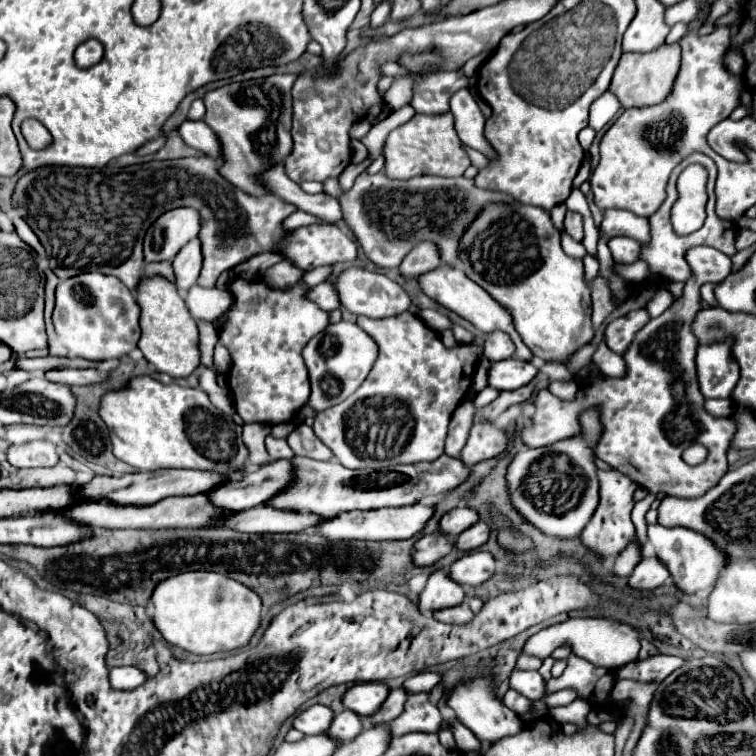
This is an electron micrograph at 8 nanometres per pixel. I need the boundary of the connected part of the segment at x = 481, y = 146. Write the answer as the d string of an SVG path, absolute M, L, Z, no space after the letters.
M455 91L455 95L451 95L451 113L455 117L455 131L459 135L459 139L481 151L485 157L493 157L493 149L489 147L487 139L483 137L483 125L485 125L485 117L481 115L477 103L473 101L473 95L469 91Z

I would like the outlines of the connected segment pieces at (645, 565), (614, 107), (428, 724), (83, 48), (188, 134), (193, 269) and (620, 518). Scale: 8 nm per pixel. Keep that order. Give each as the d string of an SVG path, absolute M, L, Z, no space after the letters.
M649 555L637 563L635 571L629 577L629 587L639 591L651 591L663 585L667 577L669 577L669 571L663 567L663 563L655 555Z
M605 91L599 99L595 99L595 103L591 105L591 111L589 111L589 127L599 131L617 111L621 109L619 101L615 99L613 93Z
M413 693L405 703L403 715L393 719L389 725L393 735L403 735L409 731L437 733L439 723L441 723L441 713L437 705L429 701L429 693Z
M87 39L75 49L77 67L91 67L103 57L103 45L97 39Z
M187 121L179 127L179 133L183 137L183 141L215 159L221 157L221 145L217 135L203 123L203 121Z
M195 237L195 239L191 239L191 243L187 243L179 251L179 255L173 261L173 269L177 275L177 287L181 293L185 293L191 285L195 285L201 265L203 265L201 243L199 243L199 237Z
M615 469L599 471L599 481L601 481L601 501L599 501L595 515L591 517L591 521L587 523L587 527L581 533L581 543L587 549L595 551L599 557L607 559L607 557L619 555L623 551L623 547L627 547L635 539L635 525L631 521L631 509L635 505L633 491L639 485Z

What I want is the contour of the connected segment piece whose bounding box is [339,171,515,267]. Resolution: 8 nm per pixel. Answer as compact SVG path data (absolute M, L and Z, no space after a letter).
M367 171L359 173L353 187L339 197L345 223L353 229L365 255L379 267L397 267L411 247L423 239L435 241L441 249L441 261L455 265L457 239L461 237L463 227L471 223L481 205L491 201L515 203L515 199L505 193L481 191L473 187L473 181L465 177L445 179L421 175L401 181L383 175L383 171L375 175L369 175Z

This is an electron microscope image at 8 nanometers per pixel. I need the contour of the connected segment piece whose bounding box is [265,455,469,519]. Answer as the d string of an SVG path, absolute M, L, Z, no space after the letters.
M441 455L439 459L435 459L435 463L415 463L415 465L399 465L399 467L393 467L391 471L359 471L359 469L347 469L339 463L329 463L329 461L315 461L315 459L307 459L307 457L293 457L291 463L295 463L295 483L291 483L291 487L287 487L287 491L283 491L283 495L275 495L275 499L271 499L271 503L265 503L267 507L283 507L283 511L303 511L303 513L313 513L313 515L319 515L319 517L335 517L335 515L341 515L345 511L369 511L369 509L375 509L375 505L379 507L405 507L405 505L413 505L417 503L421 497L425 495L441 495L441 493L447 493L451 489L455 489L459 483L463 483L469 475L469 469L459 461L459 459L451 459L447 455Z

